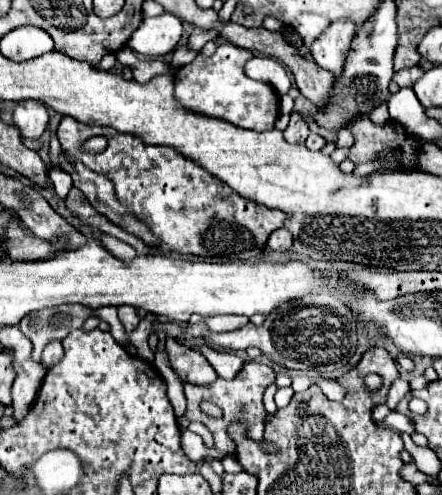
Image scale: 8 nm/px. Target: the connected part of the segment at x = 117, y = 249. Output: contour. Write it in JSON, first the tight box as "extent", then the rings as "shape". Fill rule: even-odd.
{"extent":[100,236,136,262],"shape":[[[102,236],[100,242],[102,242],[114,256],[118,256],[118,258],[124,260],[124,262],[130,262],[130,260],[136,256],[136,250],[134,250],[132,246],[128,246],[126,242],[120,242],[120,240],[114,238],[114,236]]]}

